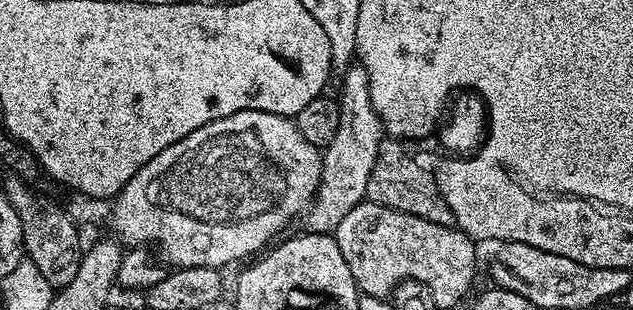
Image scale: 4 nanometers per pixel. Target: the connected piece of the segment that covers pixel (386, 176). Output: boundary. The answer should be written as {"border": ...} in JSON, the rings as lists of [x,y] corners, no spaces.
{"border":[[[394,137],[384,138],[369,177],[366,202],[385,205],[413,217],[425,217],[425,221],[433,221],[437,225],[452,226],[451,210],[439,195],[434,174],[430,170],[426,171],[403,147],[406,146]]]}

